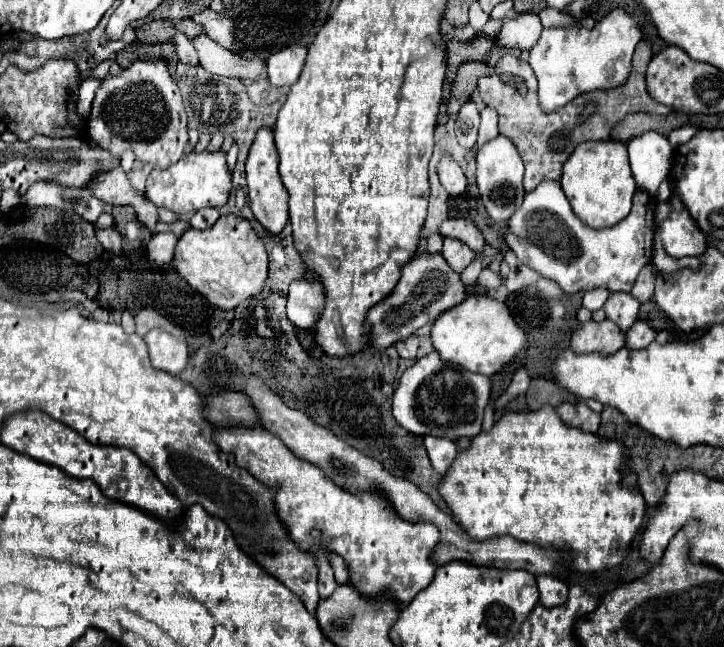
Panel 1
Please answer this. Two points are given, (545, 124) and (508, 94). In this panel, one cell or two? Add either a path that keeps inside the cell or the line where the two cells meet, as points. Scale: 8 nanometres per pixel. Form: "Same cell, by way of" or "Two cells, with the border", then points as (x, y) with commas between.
Same cell, by way of (527, 110)

